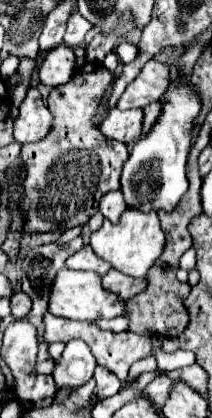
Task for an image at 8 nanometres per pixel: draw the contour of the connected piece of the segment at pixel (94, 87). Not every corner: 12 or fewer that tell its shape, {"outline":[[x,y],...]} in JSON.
{"outline":[[115,74],[53,88],[53,130],[21,146],[23,234],[83,226],[129,148],[97,126]]}

